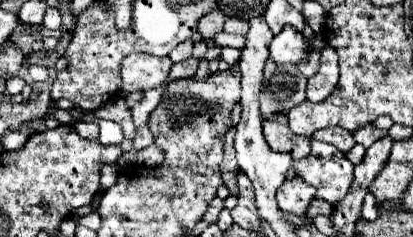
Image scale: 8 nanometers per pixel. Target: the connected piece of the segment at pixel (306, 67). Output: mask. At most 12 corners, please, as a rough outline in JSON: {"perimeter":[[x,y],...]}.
{"perimeter":[[314,51],[308,61],[298,65],[306,79],[320,69],[320,53]]}

